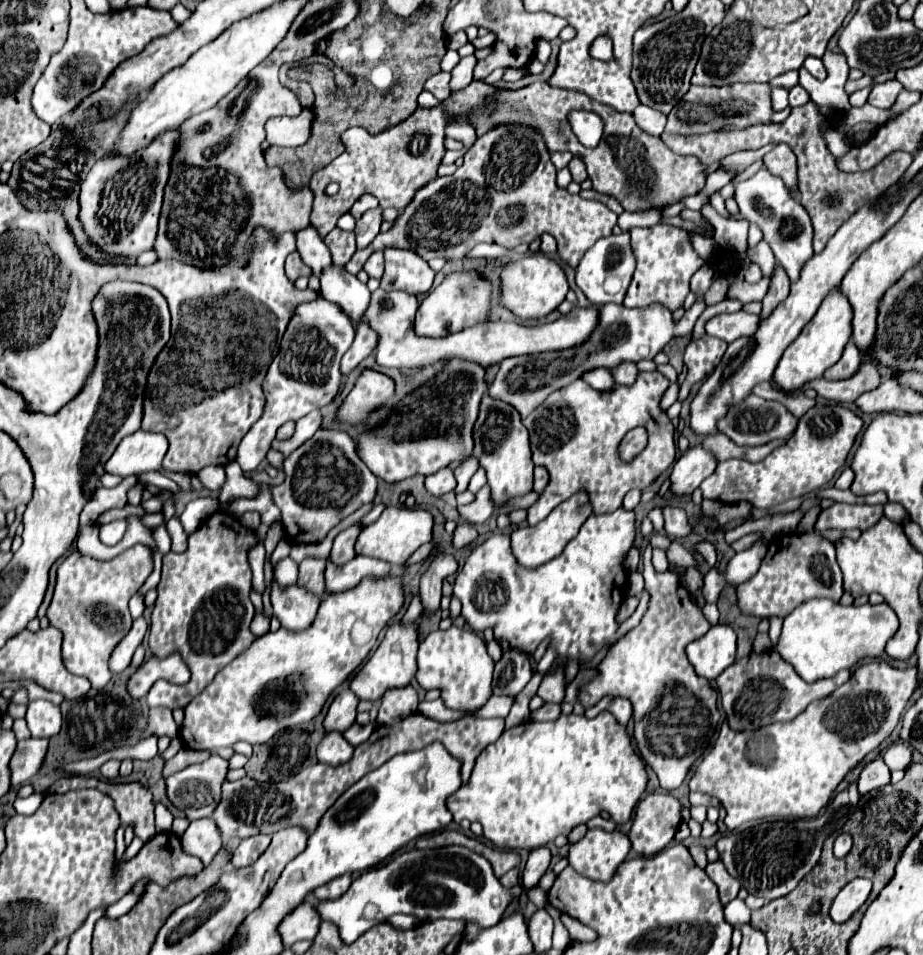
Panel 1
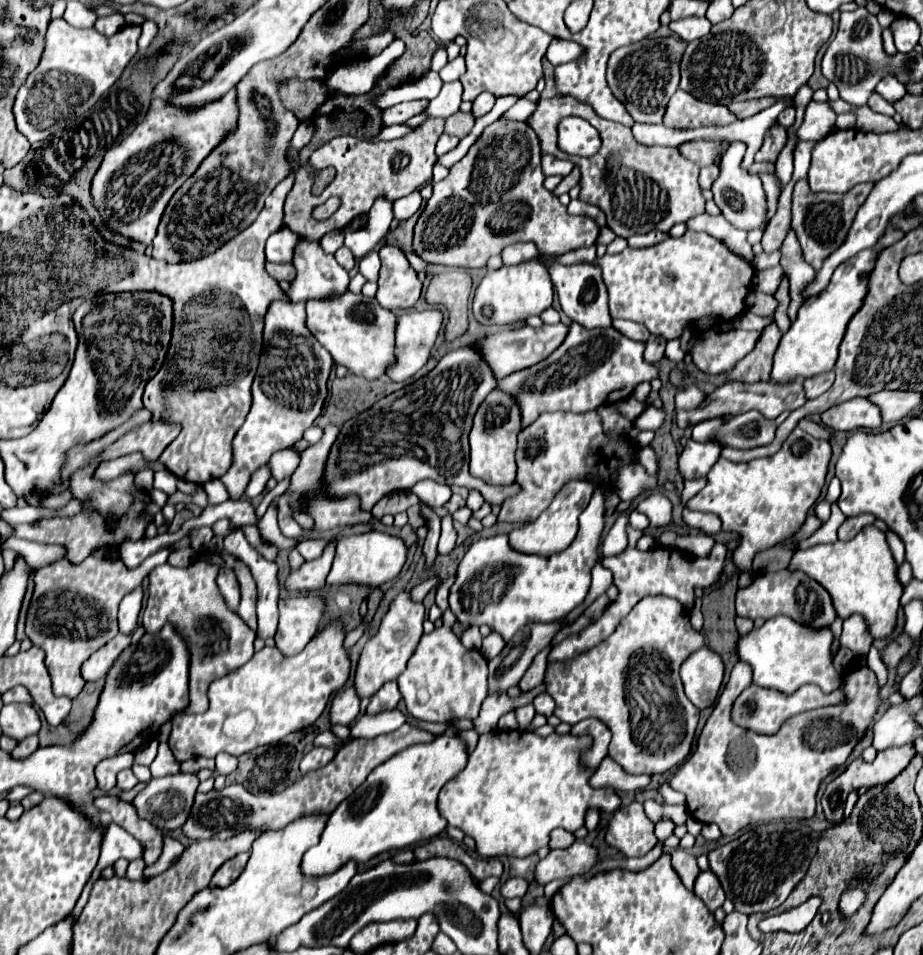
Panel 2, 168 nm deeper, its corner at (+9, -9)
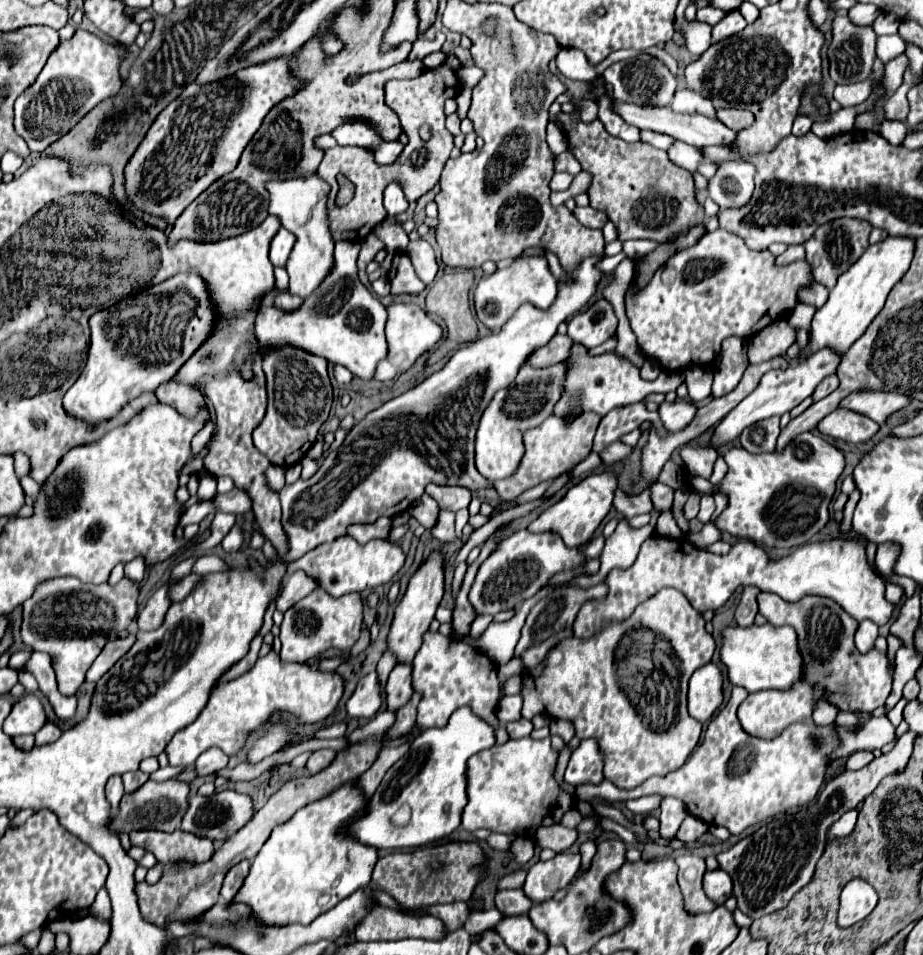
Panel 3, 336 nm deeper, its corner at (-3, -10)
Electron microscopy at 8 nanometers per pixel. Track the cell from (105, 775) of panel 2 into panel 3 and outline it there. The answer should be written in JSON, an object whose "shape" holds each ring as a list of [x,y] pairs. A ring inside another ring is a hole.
{"shape":[[[112,776],[112,780],[108,780],[108,784],[106,784],[106,798],[108,798],[108,802],[112,804],[114,810],[118,808],[122,796],[124,796],[122,778],[120,778],[120,776]]]}

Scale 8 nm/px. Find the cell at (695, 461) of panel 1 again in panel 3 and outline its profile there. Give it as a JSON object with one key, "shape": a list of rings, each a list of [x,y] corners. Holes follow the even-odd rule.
{"shape":[[[824,348],[824,350],[812,354],[806,360],[798,360],[796,366],[788,366],[786,370],[770,370],[770,372],[766,372],[762,376],[756,392],[746,396],[732,412],[728,412],[728,416],[724,416],[724,420],[720,420],[720,424],[714,428],[714,434],[710,438],[710,446],[718,450],[724,444],[730,444],[732,440],[736,440],[742,434],[742,430],[748,428],[750,424],[754,424],[756,420],[770,418],[770,416],[782,416],[784,412],[790,412],[804,398],[812,396],[814,388],[822,382],[822,378],[834,374],[838,364],[840,364],[840,356],[836,352],[832,352],[830,348]]]}

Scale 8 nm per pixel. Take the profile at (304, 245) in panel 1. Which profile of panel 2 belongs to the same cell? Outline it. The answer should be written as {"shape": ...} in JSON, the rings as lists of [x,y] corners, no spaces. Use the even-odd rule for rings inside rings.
{"shape":[[[282,227],[266,241],[266,259],[272,263],[290,263],[292,259],[292,247],[296,245],[296,239],[300,239],[296,233],[292,233],[288,227]]]}

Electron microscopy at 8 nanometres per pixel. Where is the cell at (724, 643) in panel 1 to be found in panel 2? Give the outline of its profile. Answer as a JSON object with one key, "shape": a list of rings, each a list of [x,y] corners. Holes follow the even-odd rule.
{"shape":[[[702,647],[694,655],[690,655],[680,667],[684,693],[698,709],[706,709],[714,703],[722,685],[722,675],[722,659],[718,655],[712,655],[708,647]]]}

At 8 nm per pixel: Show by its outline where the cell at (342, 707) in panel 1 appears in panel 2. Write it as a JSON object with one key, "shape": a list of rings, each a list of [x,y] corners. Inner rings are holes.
{"shape":[[[354,685],[340,689],[332,699],[330,721],[338,725],[350,725],[358,715],[358,705],[360,705],[360,697]]]}

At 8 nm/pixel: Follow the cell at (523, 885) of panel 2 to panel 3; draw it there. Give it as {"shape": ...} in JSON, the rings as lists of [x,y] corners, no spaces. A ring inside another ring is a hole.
{"shape":[[[522,888],[516,890],[500,890],[496,894],[496,908],[504,912],[504,916],[516,916],[516,914],[526,914],[534,902],[524,896]]]}

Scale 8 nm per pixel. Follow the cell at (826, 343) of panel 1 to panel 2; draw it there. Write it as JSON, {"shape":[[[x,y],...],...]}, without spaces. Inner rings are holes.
{"shape":[[[864,249],[860,251],[860,255],[854,255],[852,259],[840,263],[828,287],[820,291],[820,295],[810,297],[798,309],[796,321],[790,325],[788,333],[782,337],[776,349],[772,381],[788,383],[788,381],[794,381],[798,375],[806,379],[806,377],[830,371],[834,367],[846,325],[856,315],[856,311],[864,305],[864,299],[868,293],[868,279],[870,279],[870,273],[874,271],[876,259],[878,259],[876,249]]]}

